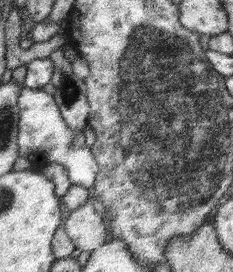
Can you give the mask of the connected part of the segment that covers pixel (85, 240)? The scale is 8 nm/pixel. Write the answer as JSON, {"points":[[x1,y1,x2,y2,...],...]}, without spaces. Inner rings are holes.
{"points":[[88,198,81,207,69,212,63,227,75,244,75,248,80,248,82,251,93,251,109,239,108,219,96,212,92,198]]}

